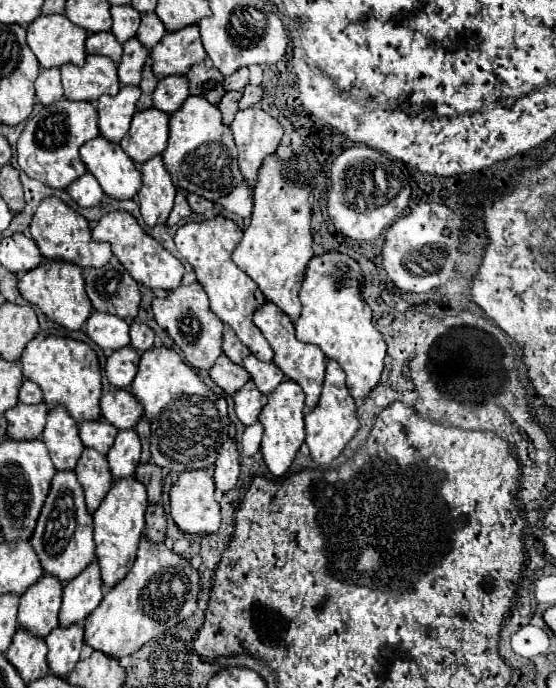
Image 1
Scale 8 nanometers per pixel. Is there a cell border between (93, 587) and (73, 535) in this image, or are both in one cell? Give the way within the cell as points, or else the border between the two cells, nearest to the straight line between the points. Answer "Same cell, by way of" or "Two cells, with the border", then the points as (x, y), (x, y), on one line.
Two cells, with the border (63, 584), (77, 577), (82, 571), (86, 570), (86, 567), (90, 566), (90, 563), (96, 560)

